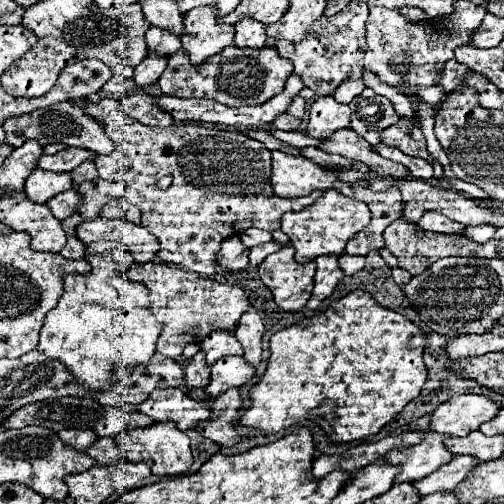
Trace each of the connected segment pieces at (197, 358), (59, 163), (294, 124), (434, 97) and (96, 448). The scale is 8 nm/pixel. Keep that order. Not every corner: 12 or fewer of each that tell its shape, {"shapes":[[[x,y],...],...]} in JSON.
{"shapes":[[[197,352],[185,368],[185,388],[205,388],[209,366]],[[65,148],[41,156],[39,168],[71,172],[97,154],[85,148]],[[288,113],[279,115],[273,122],[275,128],[296,131],[301,120]],[[440,85],[413,92],[433,108],[445,97]],[[99,438],[85,452],[97,466],[123,458],[115,438]]]}

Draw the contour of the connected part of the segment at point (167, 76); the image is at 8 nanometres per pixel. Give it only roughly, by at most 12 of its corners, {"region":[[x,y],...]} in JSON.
{"region":[[223,48],[193,66],[169,58],[159,88],[177,98],[257,106],[293,64],[275,48]]}

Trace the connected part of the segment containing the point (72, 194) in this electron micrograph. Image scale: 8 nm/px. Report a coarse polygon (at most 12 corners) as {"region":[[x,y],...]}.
{"region":[[79,190],[53,196],[47,202],[57,220],[65,220],[81,208]]}

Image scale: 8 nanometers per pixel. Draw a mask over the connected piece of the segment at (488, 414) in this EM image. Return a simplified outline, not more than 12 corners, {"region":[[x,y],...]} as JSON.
{"region":[[455,394],[431,416],[431,430],[465,436],[497,416],[483,394]]}

